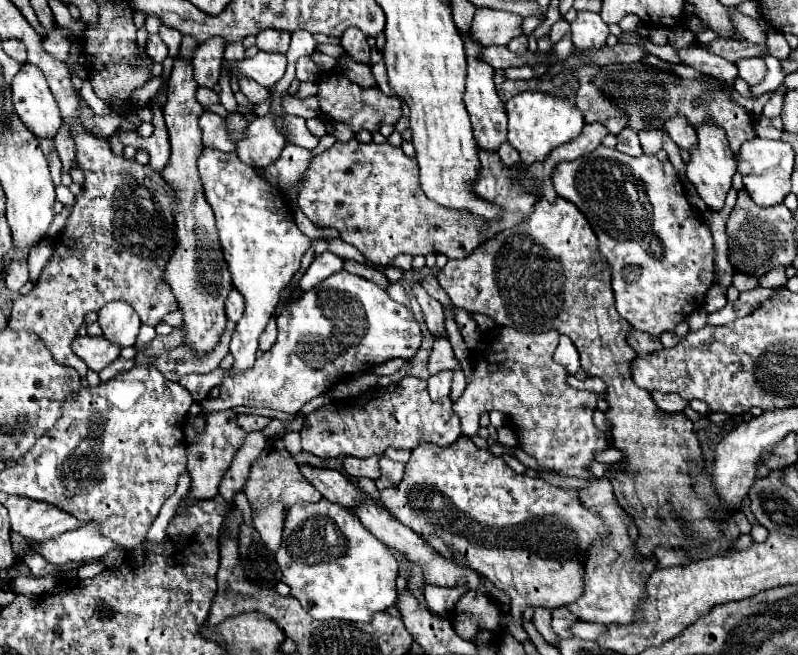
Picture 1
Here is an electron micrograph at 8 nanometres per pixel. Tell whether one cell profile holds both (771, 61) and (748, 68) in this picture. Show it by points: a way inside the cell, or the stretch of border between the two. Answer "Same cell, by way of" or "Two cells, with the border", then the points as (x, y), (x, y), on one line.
Two cells, with the border (751, 86), (759, 85), (767, 75), (767, 65), (763, 58)

